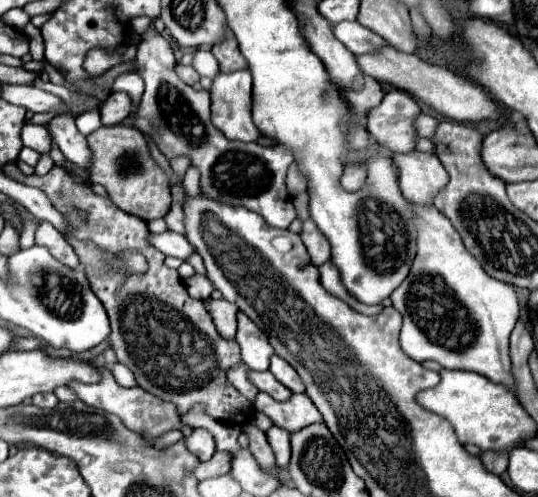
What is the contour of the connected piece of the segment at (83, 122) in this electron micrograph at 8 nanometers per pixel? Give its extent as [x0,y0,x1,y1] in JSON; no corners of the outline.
[75,110,101,136]

